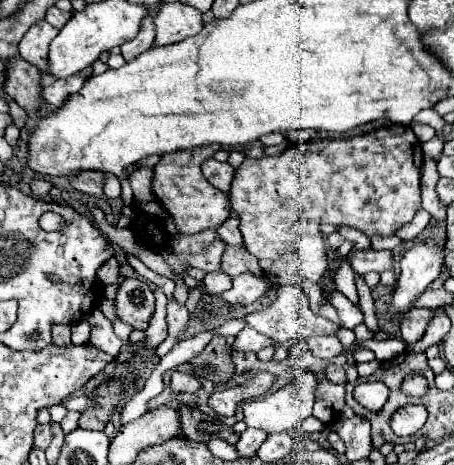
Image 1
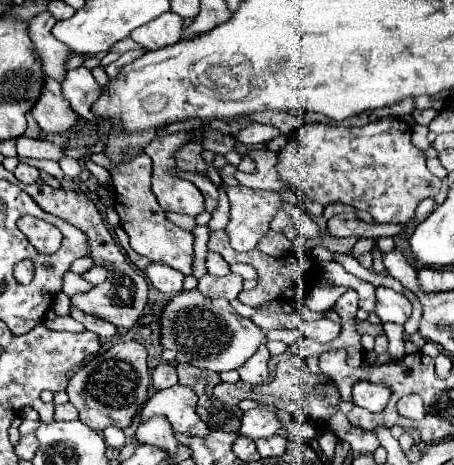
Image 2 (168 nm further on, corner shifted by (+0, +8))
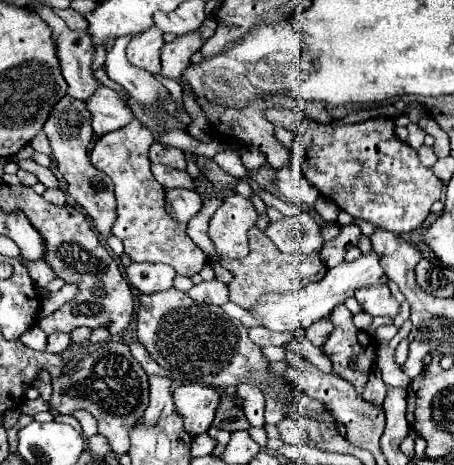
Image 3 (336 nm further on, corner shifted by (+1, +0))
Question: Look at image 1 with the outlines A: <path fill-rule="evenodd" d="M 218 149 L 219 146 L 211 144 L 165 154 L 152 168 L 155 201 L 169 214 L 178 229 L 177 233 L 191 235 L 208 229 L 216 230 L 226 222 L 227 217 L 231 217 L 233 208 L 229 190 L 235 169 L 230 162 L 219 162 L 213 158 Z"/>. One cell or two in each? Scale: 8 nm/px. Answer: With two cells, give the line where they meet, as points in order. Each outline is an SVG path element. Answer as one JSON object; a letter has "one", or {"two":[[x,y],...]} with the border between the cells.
{"A":{"two":[[212,157],[207,158],[201,164],[201,172],[219,190],[228,193]]}}

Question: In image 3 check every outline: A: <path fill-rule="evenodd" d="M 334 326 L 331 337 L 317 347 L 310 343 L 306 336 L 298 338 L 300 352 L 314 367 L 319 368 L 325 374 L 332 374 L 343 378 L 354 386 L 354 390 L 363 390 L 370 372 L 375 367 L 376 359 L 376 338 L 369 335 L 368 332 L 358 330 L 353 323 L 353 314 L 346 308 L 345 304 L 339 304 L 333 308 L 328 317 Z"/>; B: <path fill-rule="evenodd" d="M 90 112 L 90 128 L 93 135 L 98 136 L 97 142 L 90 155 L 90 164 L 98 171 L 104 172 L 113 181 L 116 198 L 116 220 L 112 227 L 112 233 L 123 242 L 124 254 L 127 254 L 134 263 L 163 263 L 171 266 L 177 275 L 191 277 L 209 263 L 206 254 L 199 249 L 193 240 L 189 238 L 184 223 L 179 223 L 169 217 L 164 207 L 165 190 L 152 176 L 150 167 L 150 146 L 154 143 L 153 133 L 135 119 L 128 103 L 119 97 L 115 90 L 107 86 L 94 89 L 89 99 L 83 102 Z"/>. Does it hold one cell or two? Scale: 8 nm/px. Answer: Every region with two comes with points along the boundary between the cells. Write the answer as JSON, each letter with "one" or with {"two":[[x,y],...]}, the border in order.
{"A":{"two":[[320,347],[320,351],[331,364],[332,372]]},"B":{"two":[[134,118],[117,129],[98,137]]}}

